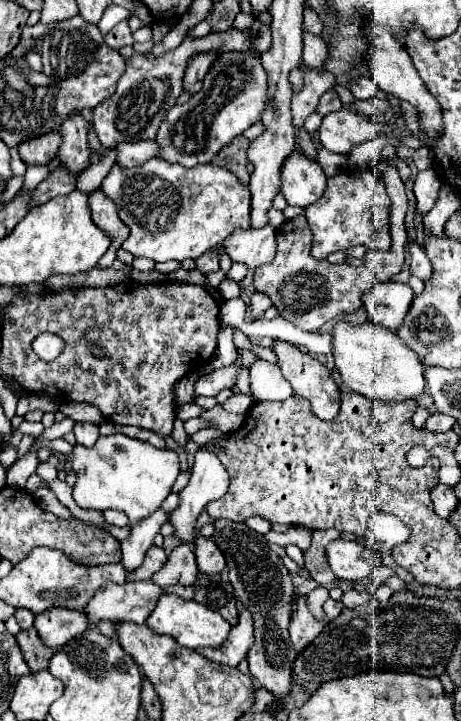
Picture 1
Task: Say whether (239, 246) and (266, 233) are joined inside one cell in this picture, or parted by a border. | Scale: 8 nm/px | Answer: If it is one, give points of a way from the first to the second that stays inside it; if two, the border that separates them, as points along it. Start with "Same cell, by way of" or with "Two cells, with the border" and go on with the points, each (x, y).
Same cell, by way of (252, 242)

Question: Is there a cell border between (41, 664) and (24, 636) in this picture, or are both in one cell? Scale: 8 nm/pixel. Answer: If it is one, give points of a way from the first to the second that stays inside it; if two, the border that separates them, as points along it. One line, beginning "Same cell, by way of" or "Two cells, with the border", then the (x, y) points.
Same cell, by way of (35, 665)

